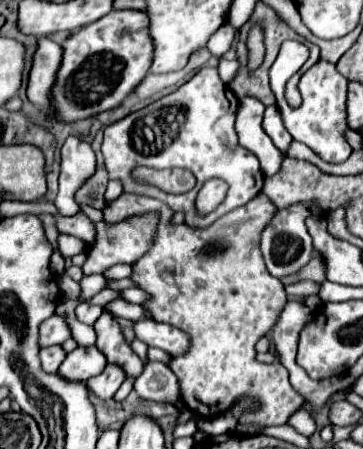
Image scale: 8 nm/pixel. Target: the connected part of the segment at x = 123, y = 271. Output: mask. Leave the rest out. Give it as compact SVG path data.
M117 264L117 266L109 268L109 270L105 272L105 276L107 276L107 278L113 278L113 280L121 280L121 278L129 278L129 276L131 276L131 270L133 270L133 266Z

